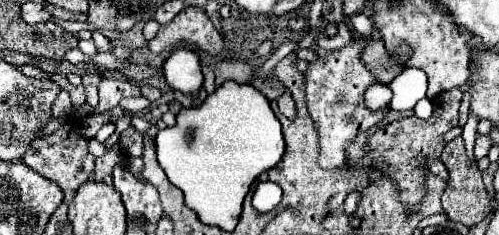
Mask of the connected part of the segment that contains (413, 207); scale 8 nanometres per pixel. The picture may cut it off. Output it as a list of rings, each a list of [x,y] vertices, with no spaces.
[[[456,87],[452,91],[436,95],[432,99],[434,111],[432,111],[432,117],[428,121],[422,121],[416,115],[412,115],[412,117],[392,121],[390,125],[378,129],[376,133],[372,133],[366,139],[366,145],[364,145],[366,157],[364,157],[364,161],[360,161],[356,165],[346,163],[346,169],[352,175],[360,175],[362,171],[370,171],[372,167],[380,169],[382,175],[390,177],[394,181],[394,185],[398,187],[398,195],[400,195],[400,201],[406,205],[406,211],[416,213],[420,209],[422,197],[426,193],[426,183],[424,183],[426,165],[422,163],[422,159],[430,159],[430,161],[440,159],[440,153],[442,153],[444,145],[446,145],[444,133],[458,125],[460,101],[462,101],[462,91]]]

